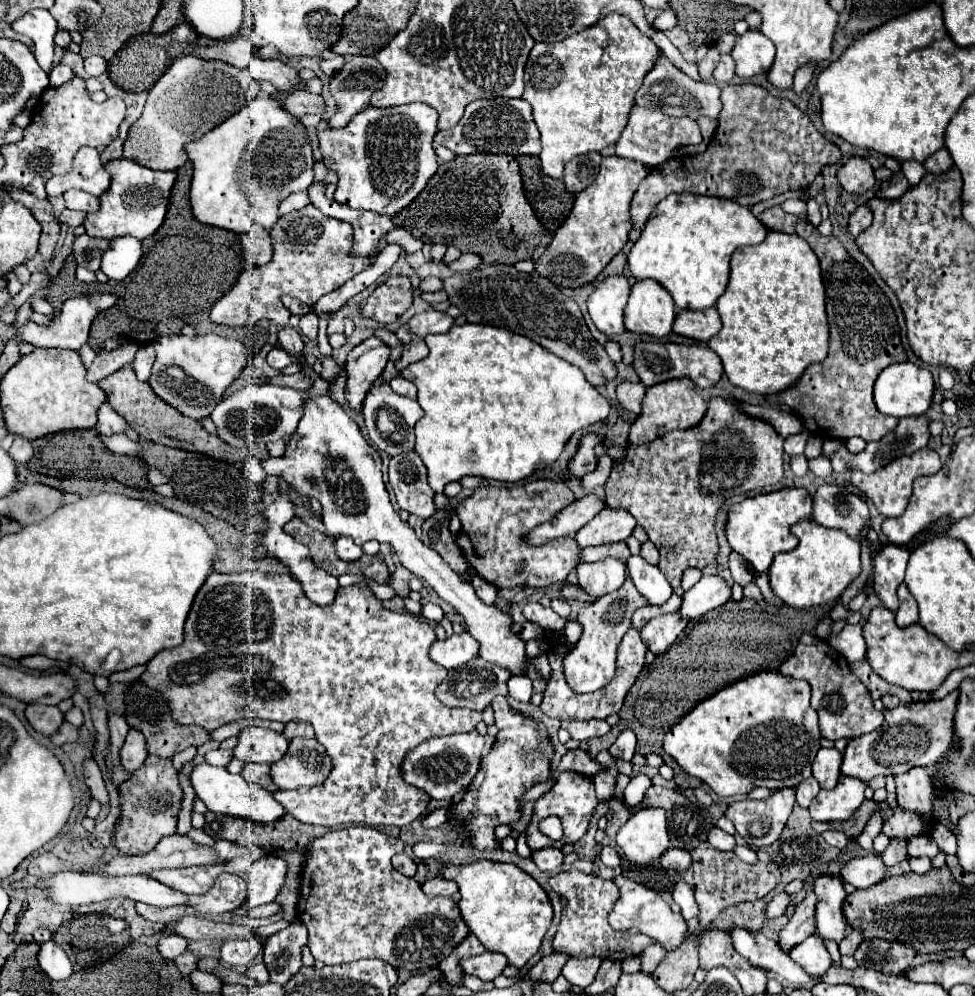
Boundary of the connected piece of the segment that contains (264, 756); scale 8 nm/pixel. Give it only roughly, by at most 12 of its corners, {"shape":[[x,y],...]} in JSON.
{"shape":[[249,725],[233,749],[243,763],[275,763],[289,741]]}

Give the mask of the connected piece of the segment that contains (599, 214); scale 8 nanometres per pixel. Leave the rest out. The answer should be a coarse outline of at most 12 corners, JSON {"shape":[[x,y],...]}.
{"shape":[[605,157],[535,265],[593,281],[627,243],[647,165]]}

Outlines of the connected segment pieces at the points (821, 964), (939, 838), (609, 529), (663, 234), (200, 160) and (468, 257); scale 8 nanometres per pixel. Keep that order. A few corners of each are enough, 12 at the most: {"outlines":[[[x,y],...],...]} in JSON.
{"outlines":[[[807,937],[789,957],[813,979],[831,967],[825,945]],[[933,827],[931,839],[947,855],[955,853],[955,835],[947,827]],[[605,507],[575,539],[581,547],[625,541],[635,517]],[[671,193],[629,253],[677,309],[707,309],[763,243],[747,207]],[[255,97],[185,149],[193,215],[247,233],[313,183],[307,129]],[[463,253],[449,267],[457,273],[473,271],[483,263],[481,255]]]}

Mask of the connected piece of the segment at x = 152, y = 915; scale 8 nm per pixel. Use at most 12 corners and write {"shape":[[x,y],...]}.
{"shape":[[136,903],[137,912],[155,923],[169,923],[181,918],[183,905],[157,908]]}

